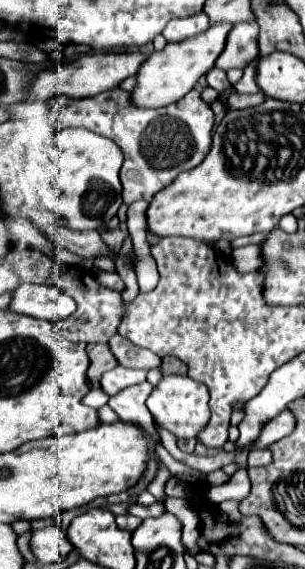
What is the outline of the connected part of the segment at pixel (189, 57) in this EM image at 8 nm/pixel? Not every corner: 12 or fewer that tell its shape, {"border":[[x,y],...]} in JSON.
{"border":[[230,23],[166,43],[136,73],[130,103],[164,107],[214,67]]}

